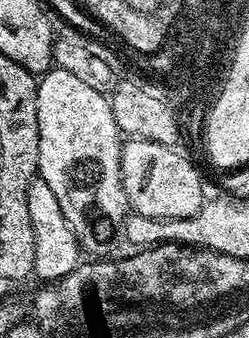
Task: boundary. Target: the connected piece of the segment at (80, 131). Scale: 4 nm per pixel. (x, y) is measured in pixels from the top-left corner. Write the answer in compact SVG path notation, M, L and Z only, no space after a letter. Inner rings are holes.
M53 66L39 76L37 87L37 153L34 164L38 177L50 185L58 209L70 225L76 242L85 252L100 251L104 247L107 235L117 234L130 208L128 198L122 185L122 169L120 168L120 149L122 136L114 121L112 104L109 96L98 89L90 89L74 73L66 73L66 69Z

